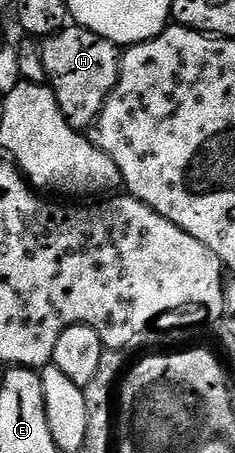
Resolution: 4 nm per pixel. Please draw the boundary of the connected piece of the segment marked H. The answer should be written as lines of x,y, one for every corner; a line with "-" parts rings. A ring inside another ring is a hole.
70,24
40,43
47,84
59,100
59,108
76,130
88,131
103,112
105,101
121,74
121,54
114,42
87,28

